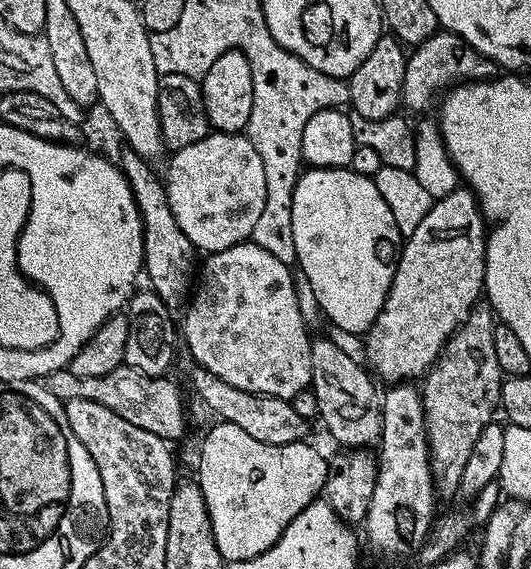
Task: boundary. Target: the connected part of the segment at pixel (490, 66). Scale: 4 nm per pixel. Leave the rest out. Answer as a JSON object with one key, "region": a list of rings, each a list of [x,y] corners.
{"region":[[[437,31],[429,35],[425,43],[414,46],[413,52],[408,56],[401,101],[404,106],[408,105],[411,109],[427,109],[431,105],[431,100],[432,105],[436,100],[435,89],[443,91],[448,86],[465,81],[486,81],[494,78],[496,73],[495,62],[478,53],[473,47],[469,47],[465,39],[461,39],[455,33]]]}

